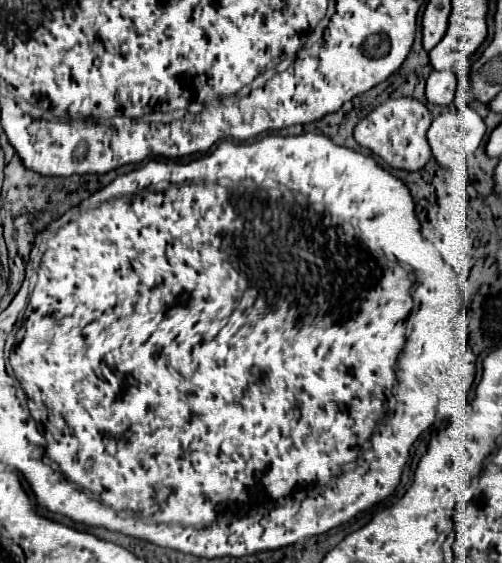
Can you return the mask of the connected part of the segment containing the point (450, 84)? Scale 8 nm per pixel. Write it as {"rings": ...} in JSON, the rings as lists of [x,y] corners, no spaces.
{"rings":[[[453,69],[445,71],[431,71],[427,79],[427,101],[429,103],[439,103],[439,105],[449,105],[455,99],[459,79]]]}

